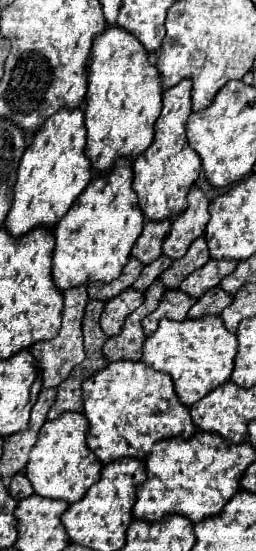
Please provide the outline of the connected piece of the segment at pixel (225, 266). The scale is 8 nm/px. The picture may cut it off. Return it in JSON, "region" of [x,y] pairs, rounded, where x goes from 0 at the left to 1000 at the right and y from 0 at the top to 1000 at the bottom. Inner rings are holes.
{"region":[[[820,470],[797,485],[781,485],[766,495],[734,499],[711,517],[703,528],[719,528],[727,535],[773,543],[789,539],[813,525],[859,517],[859,510],[898,499],[922,488],[922,474],[836,474]]]}

